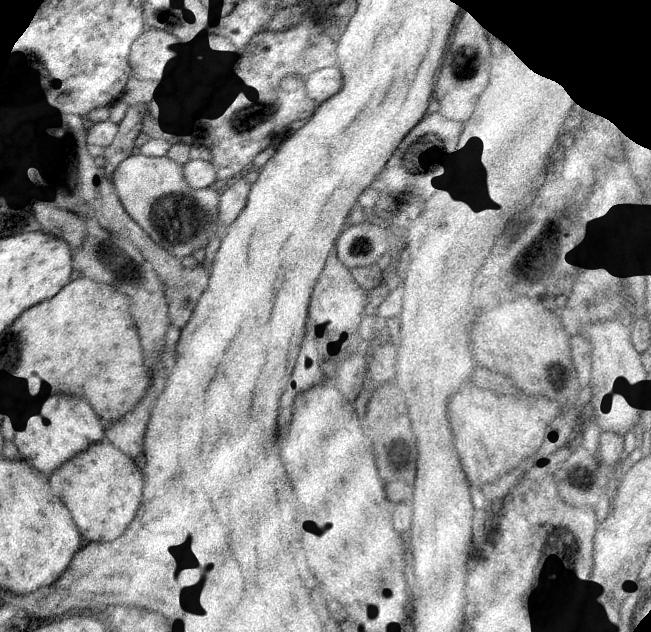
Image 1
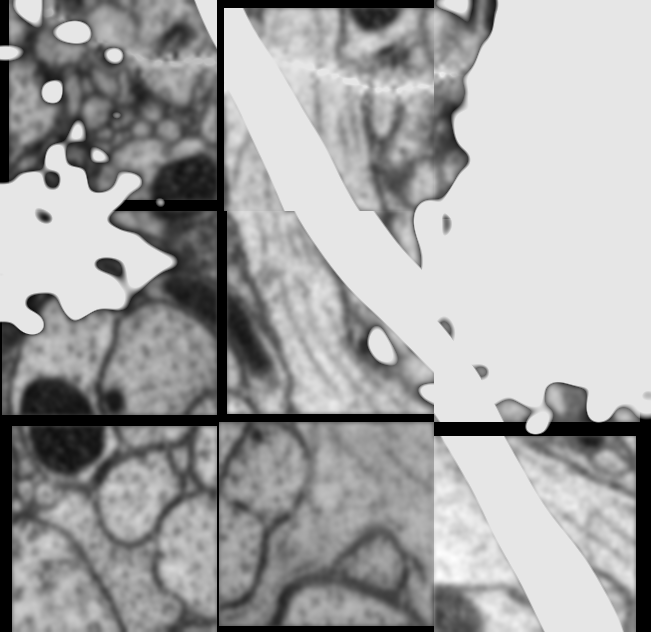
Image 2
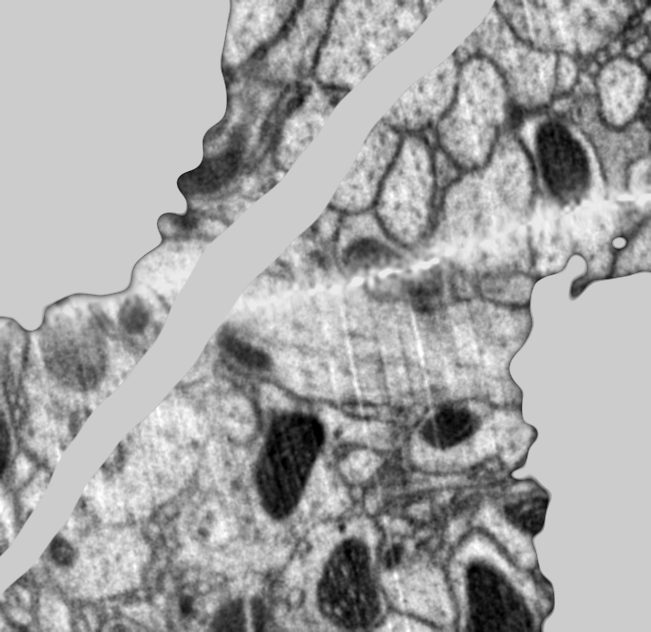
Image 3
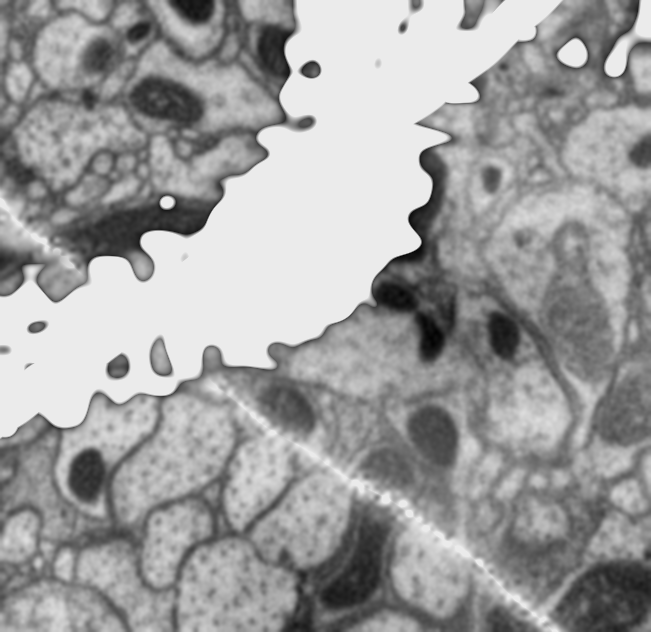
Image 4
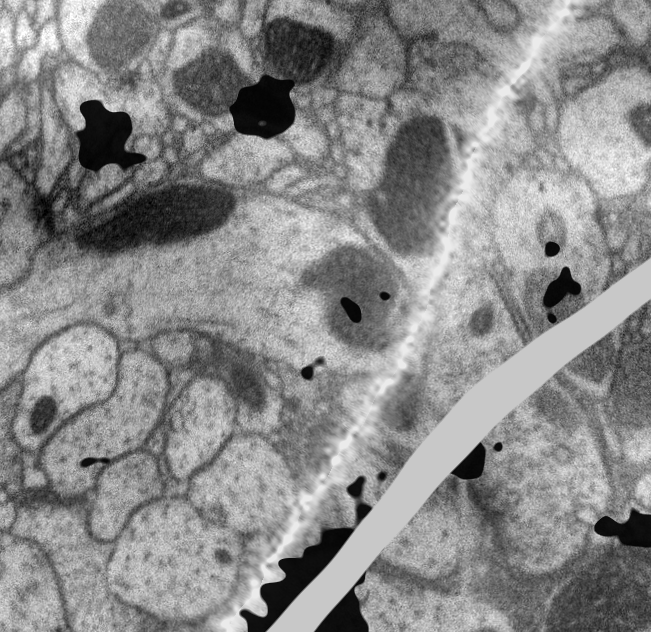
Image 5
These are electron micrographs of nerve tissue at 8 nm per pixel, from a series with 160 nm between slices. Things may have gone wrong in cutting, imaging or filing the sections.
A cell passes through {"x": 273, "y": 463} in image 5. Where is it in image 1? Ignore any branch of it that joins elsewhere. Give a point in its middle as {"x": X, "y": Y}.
{"x": 100, "y": 491}

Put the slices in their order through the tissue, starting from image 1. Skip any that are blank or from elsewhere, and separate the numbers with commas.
1, 2, 3, 4, 5

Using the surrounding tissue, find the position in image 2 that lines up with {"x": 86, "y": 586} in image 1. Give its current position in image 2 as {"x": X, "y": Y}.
{"x": 287, "y": 567}

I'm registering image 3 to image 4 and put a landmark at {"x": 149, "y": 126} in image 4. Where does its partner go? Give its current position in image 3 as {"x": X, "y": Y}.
{"x": 520, "y": 491}

